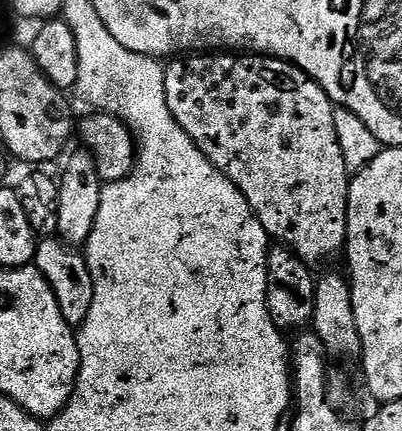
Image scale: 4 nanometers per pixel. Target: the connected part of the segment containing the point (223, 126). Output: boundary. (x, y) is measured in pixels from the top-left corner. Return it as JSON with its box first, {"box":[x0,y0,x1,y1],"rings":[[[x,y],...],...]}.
{"box":[164,53,352,265],"rings":[[[194,53],[189,57],[178,57],[165,64],[166,76],[164,77],[164,93],[168,97],[168,109],[172,109],[172,117],[192,137],[192,141],[244,193],[252,213],[264,225],[266,234],[270,236],[275,244],[289,247],[303,263],[315,265],[330,259],[334,254],[341,252],[346,245],[346,230],[348,229],[348,193],[350,192],[350,180],[352,173],[344,165],[344,153],[340,153],[340,141],[336,137],[336,125],[334,124],[334,113],[336,105],[324,93],[316,80],[303,73],[293,63],[285,63],[283,59],[272,59],[265,55],[253,53]]]}

